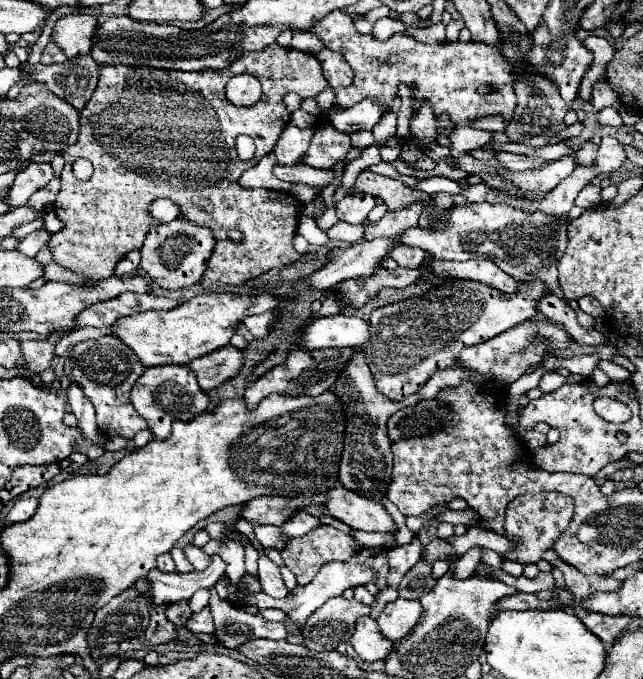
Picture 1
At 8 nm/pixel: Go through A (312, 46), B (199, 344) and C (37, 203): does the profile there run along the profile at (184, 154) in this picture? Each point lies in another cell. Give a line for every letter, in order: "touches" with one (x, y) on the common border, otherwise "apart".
A: touches (302, 51)
B: touches (215, 290)
C: touches (58, 190)

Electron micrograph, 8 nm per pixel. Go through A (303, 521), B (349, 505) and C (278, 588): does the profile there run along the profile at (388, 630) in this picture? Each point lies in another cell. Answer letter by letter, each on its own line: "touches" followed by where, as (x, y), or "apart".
A: apart
B: apart
C: apart

